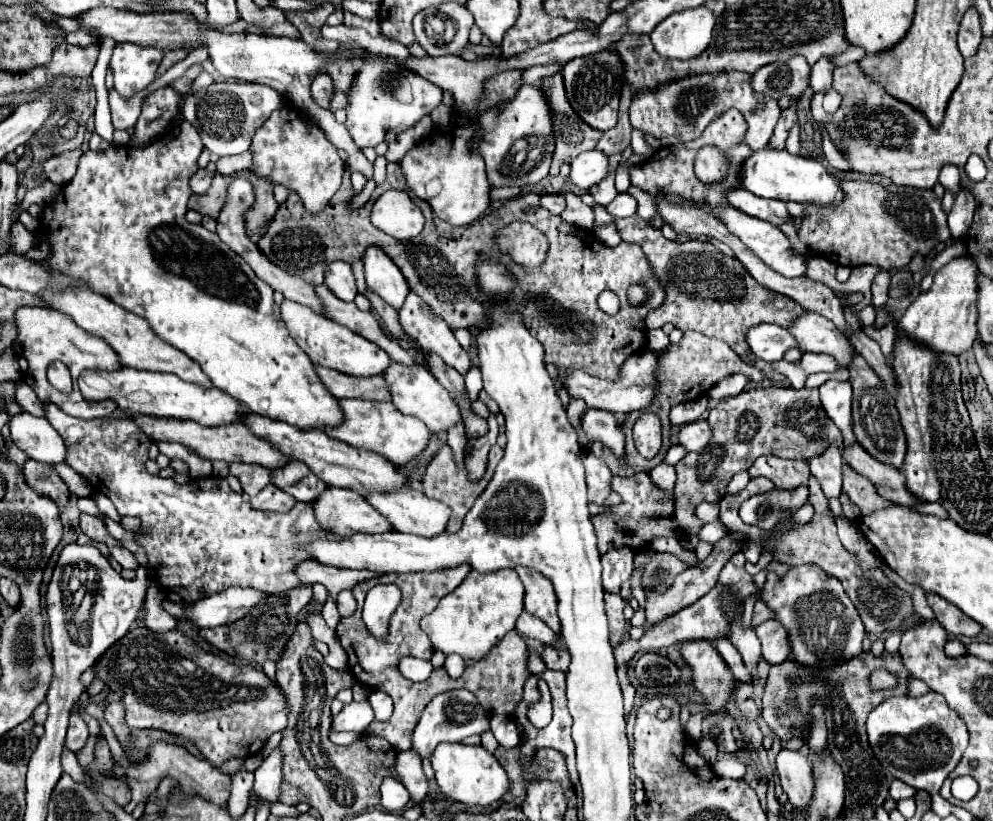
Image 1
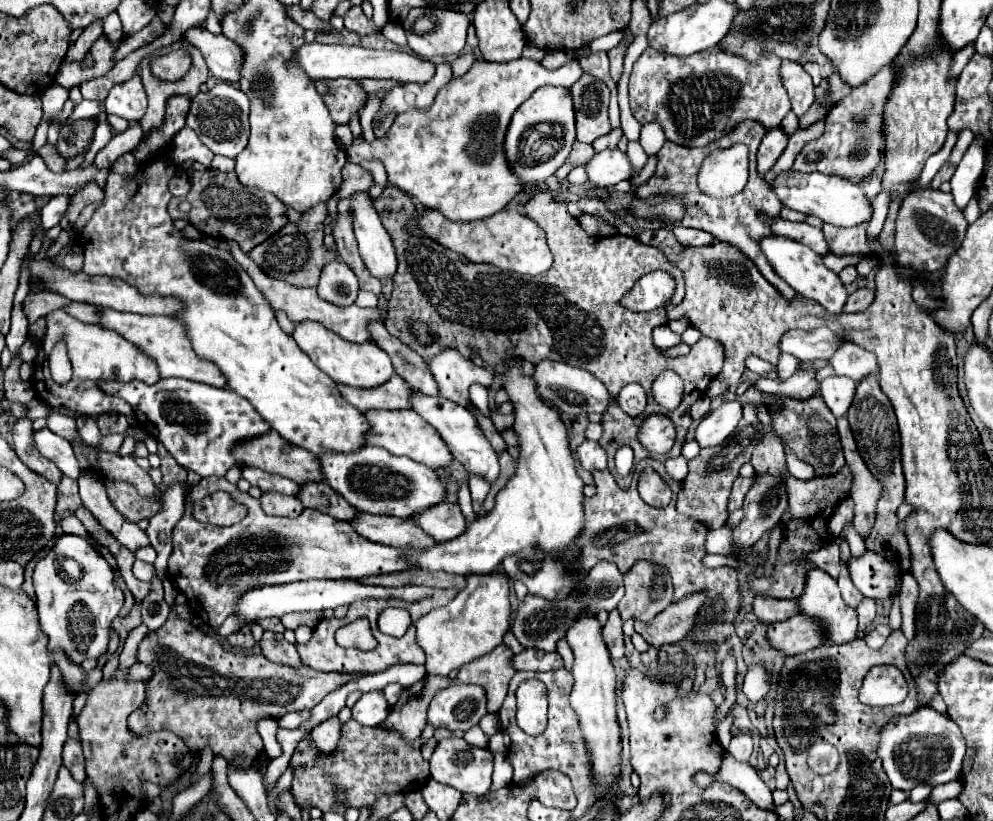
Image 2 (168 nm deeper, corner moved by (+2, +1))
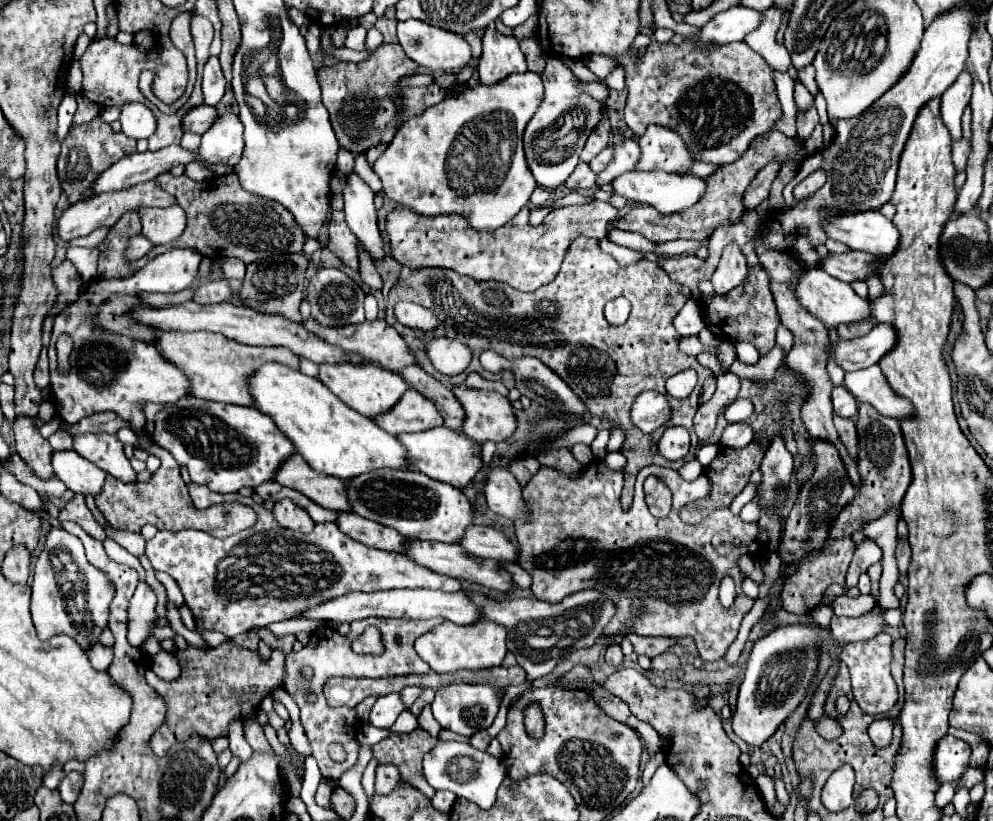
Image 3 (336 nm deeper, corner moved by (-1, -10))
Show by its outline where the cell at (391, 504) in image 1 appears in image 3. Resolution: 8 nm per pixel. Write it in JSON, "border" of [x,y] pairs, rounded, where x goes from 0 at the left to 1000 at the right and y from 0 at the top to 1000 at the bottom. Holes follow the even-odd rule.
{"border":[[[474,639],[470,644],[464,664],[478,678],[490,678],[490,681],[498,681],[505,686],[523,683],[523,669],[511,657],[509,649],[505,649],[496,642]]]}

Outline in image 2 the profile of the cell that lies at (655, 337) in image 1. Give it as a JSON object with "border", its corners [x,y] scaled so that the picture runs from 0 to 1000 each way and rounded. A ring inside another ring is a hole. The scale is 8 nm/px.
{"border":[[[671,395],[669,397],[661,397],[659,402],[659,419],[663,424],[675,424],[675,421],[681,421],[685,417],[685,409],[679,407]]]}

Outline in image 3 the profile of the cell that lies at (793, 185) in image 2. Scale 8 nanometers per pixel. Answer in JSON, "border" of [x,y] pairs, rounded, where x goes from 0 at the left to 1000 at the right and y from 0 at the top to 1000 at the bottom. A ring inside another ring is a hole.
{"border":[[[885,257],[837,264],[831,269],[831,281],[837,291],[851,296],[859,306],[871,306],[891,315],[905,301],[905,281]]]}

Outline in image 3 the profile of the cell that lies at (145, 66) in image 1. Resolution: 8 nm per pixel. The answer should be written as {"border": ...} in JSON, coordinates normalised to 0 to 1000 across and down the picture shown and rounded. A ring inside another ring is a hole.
{"border":[[[126,125],[120,147],[132,169],[150,169],[156,162],[156,140],[144,125]]]}

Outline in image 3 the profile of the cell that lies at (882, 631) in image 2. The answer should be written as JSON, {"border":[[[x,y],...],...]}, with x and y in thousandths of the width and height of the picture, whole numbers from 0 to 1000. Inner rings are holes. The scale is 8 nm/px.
{"border":[[[885,771],[875,781],[853,783],[847,790],[847,805],[855,812],[857,820],[861,854],[875,871],[893,868],[903,856],[903,834],[897,825],[897,783],[899,778],[893,771]]]}

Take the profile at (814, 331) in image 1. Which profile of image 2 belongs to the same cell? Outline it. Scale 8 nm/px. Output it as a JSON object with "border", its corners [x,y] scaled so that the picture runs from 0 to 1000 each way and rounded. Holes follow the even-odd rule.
{"border":[[[846,417],[844,426],[836,436],[836,443],[840,448],[840,456],[854,458],[860,465],[866,465],[870,458],[878,456],[884,448],[882,434],[862,421],[860,417]]]}

